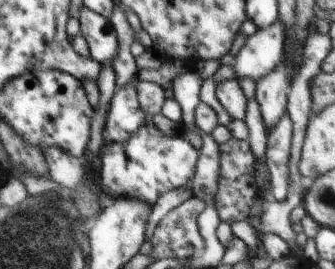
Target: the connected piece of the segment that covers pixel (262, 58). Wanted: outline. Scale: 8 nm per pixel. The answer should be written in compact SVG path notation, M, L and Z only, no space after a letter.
M278 18L264 29L258 28L235 58L229 59L237 79L249 77L256 83L281 62L285 51L285 25Z

